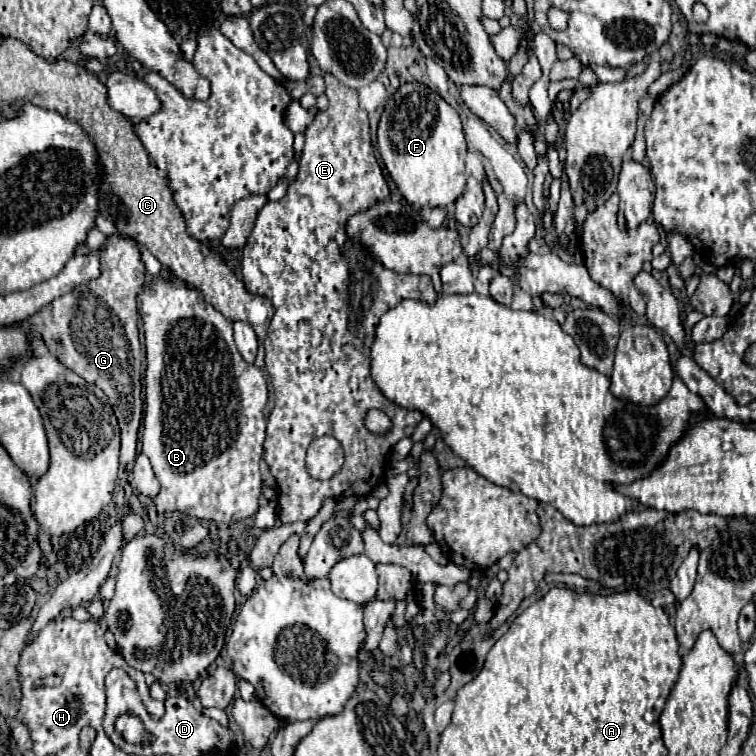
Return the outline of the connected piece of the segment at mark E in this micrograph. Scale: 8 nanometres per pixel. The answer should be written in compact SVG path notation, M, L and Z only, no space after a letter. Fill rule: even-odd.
M324 74L324 80L326 80L326 96L330 100L330 106L326 112L318 112L314 116L314 122L308 126L306 130L306 144L304 144L304 150L302 150L302 156L300 156L300 172L298 172L298 178L288 186L288 192L282 200L278 202L268 202L258 218L256 218L256 224L254 224L254 230L246 242L246 246L242 248L242 280L244 280L244 286L250 294L254 296L266 296L270 298L270 302L274 304L274 316L270 320L270 326L268 326L268 334L266 334L266 340L264 340L264 348L266 348L266 370L272 378L272 386L274 386L274 398L276 398L276 406L268 418L268 434L266 434L266 442L264 442L264 458L276 478L276 486L278 486L278 504L280 504L280 522L282 524L288 524L288 522L298 522L298 520L312 520L320 506L324 504L326 498L334 498L334 500L340 500L342 496L368 496L372 494L372 490L378 486L378 482L384 478L384 468L386 468L386 460L388 460L388 452L390 448L402 440L402 438L408 438L412 436L416 424L424 418L420 412L410 412L410 410L404 410L400 406L396 406L394 402L390 402L388 398L382 396L382 392L376 388L372 376L370 376L370 346L372 346L372 338L374 338L374 328L376 328L376 322L380 320L380 316L384 312L388 312L392 306L400 304L404 298L418 298L422 302L436 302L436 290L432 286L432 280L428 276L416 276L416 274L396 274L392 270L386 270L384 266L380 266L374 258L370 258L366 254L366 250L362 246L356 246L354 242L348 242L348 236L344 234L344 222L360 212L360 210L366 210L368 206L372 206L372 202L376 200L384 200L390 196L390 190L388 190L388 184L384 180L384 174L382 174L382 168L374 156L374 148L372 148L372 142L370 142L370 134L368 134L368 114L366 110L360 108L358 104L358 92L344 86L338 78L334 78L332 74ZM370 408L378 408L378 410L384 410L390 420L392 420L392 430L384 436L378 436L378 434L372 434L364 428L364 416ZM318 436L334 436L342 448L344 448L344 464L340 468L338 474L334 474L330 480L316 480L308 474L306 466L304 466L304 452L308 448L308 444L312 442L312 438L318 438Z

